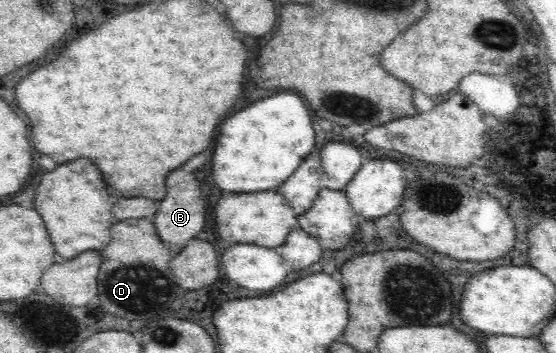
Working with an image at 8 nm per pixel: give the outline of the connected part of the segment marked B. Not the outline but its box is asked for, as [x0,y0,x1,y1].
[154,169,206,255]

